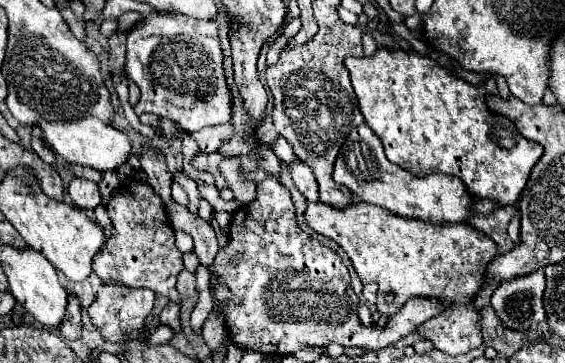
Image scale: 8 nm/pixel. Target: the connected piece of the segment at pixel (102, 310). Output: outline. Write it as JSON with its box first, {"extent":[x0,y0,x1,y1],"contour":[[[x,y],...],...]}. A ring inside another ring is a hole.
{"extent":[88,283,154,343],"contour":[[[102,283],[98,289],[98,295],[94,299],[94,303],[88,307],[88,315],[92,319],[92,323],[96,325],[96,329],[102,333],[102,337],[106,341],[112,343],[120,343],[126,335],[142,335],[144,331],[144,321],[150,315],[154,305],[154,293],[152,291],[140,291],[140,289],[130,289],[122,283]]]}

